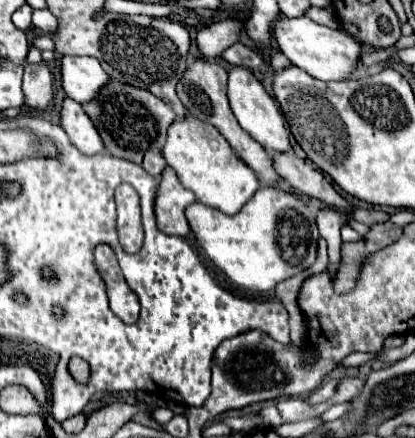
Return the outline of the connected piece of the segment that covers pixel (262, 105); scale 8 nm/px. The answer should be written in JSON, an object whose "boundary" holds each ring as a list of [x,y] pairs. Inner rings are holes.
{"boundary":[[[233,67],[229,71],[229,91],[227,91],[231,109],[239,121],[239,125],[255,139],[259,141],[269,153],[289,153],[293,151],[291,141],[289,141],[289,133],[285,127],[285,117],[277,105],[277,101],[267,95],[267,91],[263,89],[263,85],[253,77],[253,73],[245,67]]]}

